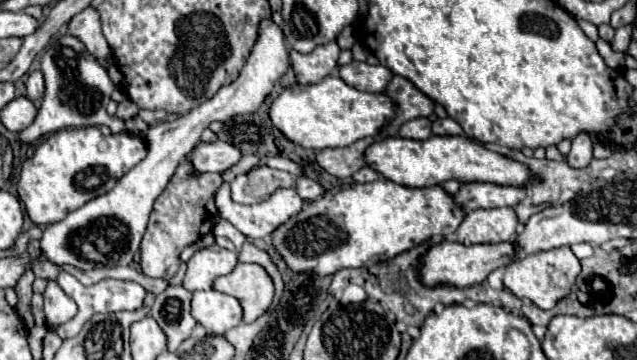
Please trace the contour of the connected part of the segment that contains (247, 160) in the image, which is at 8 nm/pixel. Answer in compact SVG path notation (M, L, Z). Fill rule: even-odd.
M253 154L243 155L241 157L241 161L239 163L235 163L233 167L229 167L227 169L227 183L233 179L233 177L237 177L239 173L245 173L245 171L249 171L251 167L258 166L260 164L260 157L255 157Z

